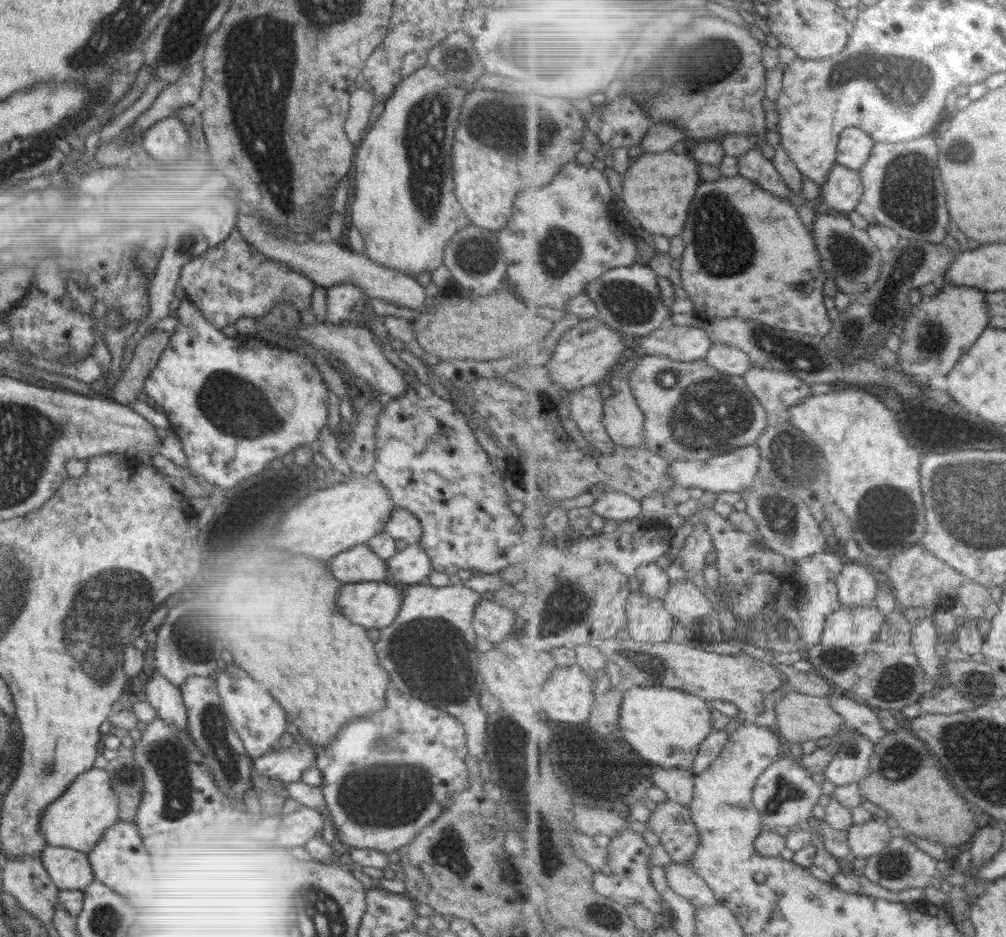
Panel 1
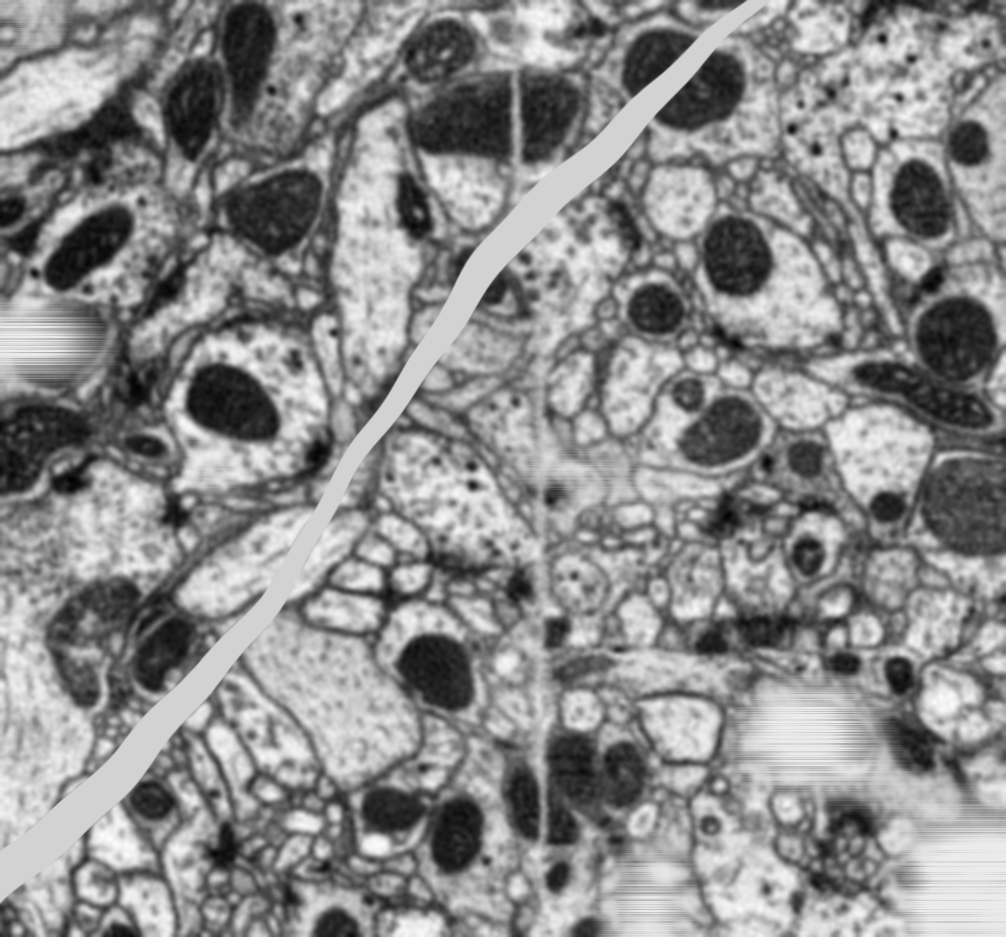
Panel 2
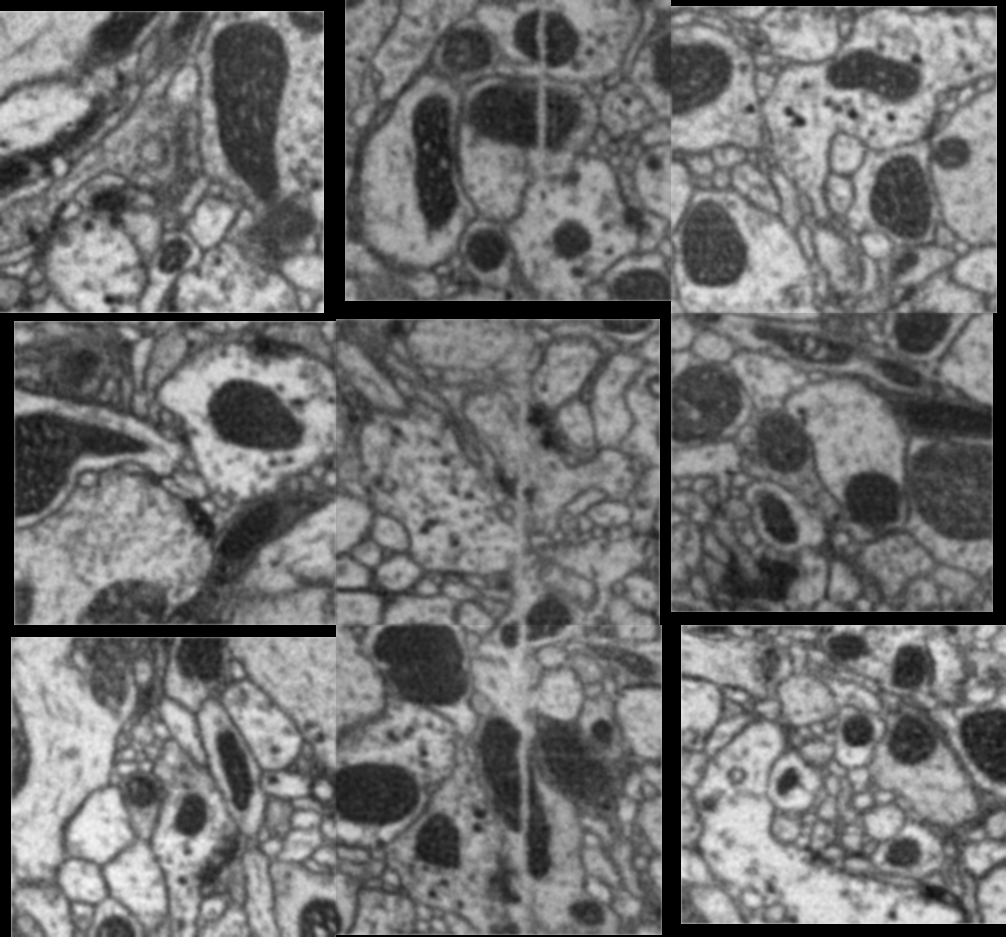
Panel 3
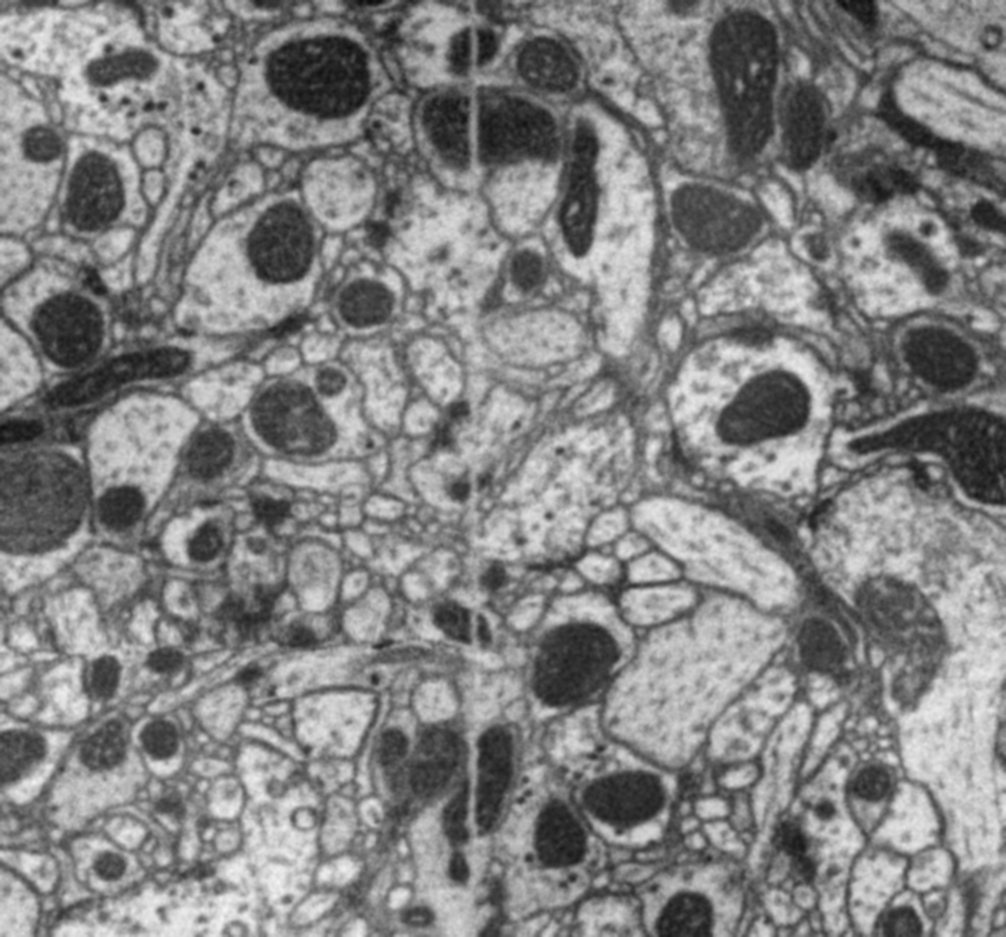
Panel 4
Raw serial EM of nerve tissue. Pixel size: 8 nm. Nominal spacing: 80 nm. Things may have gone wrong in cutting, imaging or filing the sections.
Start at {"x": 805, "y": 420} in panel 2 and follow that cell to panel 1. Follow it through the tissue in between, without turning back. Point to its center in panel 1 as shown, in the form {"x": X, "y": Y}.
{"x": 778, "y": 391}

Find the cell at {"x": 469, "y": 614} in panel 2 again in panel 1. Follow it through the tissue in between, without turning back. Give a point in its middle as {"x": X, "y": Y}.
{"x": 491, "y": 622}

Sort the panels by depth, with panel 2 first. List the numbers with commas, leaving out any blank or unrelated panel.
2, 4, 3, 1

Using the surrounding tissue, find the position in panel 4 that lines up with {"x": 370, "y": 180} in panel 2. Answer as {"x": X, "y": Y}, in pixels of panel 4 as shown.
{"x": 618, "y": 194}

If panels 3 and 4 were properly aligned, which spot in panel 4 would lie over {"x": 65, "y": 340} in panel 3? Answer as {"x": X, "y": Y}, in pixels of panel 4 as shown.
{"x": 953, "y": 332}

